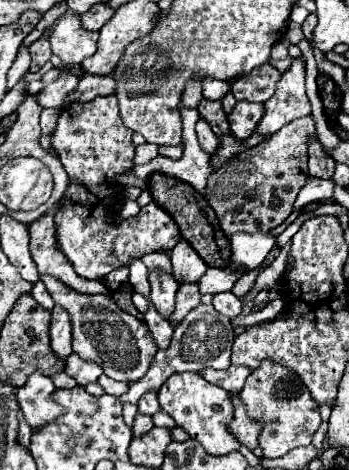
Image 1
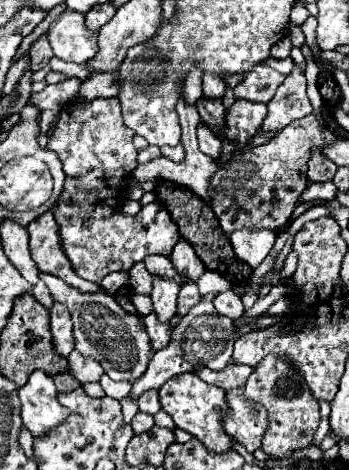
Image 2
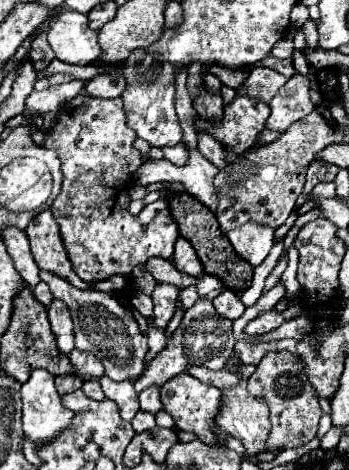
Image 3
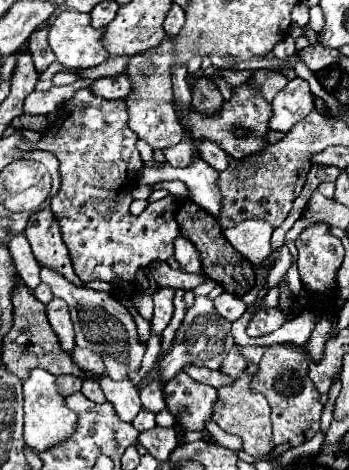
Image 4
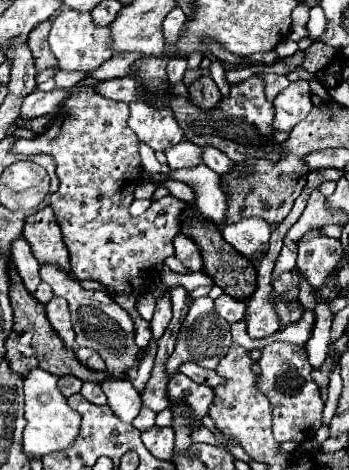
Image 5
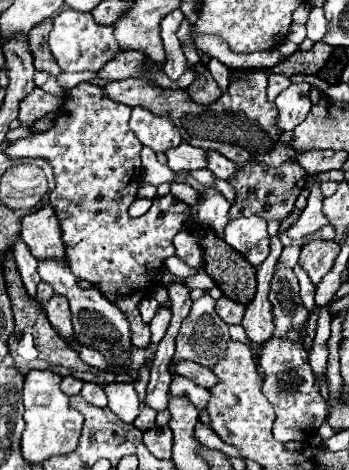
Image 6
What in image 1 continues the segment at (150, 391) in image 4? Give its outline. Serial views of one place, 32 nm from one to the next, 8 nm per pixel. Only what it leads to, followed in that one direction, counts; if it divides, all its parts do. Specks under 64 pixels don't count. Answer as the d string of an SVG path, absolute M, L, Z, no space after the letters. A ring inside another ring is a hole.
M150 392L150 394L146 394L146 396L142 396L138 400L138 412L140 414L154 416L158 410L160 410L160 406L158 406L158 400L156 400L156 394L154 392Z

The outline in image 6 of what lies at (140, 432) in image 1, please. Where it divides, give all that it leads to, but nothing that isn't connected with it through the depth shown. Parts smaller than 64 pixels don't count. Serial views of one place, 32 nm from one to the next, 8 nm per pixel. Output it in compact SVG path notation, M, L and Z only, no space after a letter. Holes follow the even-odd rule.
M144 406L142 410L140 410L140 414L138 414L138 418L134 420L134 426L136 428L140 428L142 432L148 428L148 426L154 426L155 425L155 418L156 418L157 412L152 412L152 408L148 408L148 406Z

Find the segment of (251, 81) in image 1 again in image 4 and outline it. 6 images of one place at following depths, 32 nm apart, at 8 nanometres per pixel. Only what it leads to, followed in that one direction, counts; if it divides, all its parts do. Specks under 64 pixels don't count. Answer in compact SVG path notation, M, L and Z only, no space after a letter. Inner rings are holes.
M254 70L250 80L256 88L260 88L260 96L268 102L272 102L274 96L288 84L288 78L284 74L272 70Z

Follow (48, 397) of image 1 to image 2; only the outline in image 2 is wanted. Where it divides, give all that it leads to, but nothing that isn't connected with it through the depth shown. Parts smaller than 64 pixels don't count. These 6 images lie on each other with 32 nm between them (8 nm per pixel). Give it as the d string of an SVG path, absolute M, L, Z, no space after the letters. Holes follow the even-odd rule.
M32 372L28 382L18 390L22 422L32 436L46 434L68 416L68 408L58 404L56 392L58 390L46 372Z

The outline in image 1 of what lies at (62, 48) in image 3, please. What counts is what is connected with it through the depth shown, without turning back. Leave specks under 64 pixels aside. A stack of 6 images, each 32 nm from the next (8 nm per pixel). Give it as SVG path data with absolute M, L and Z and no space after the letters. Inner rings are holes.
M66 12L54 22L48 40L52 52L66 64L80 64L84 56L96 52L96 32L82 28L80 16L72 12Z

